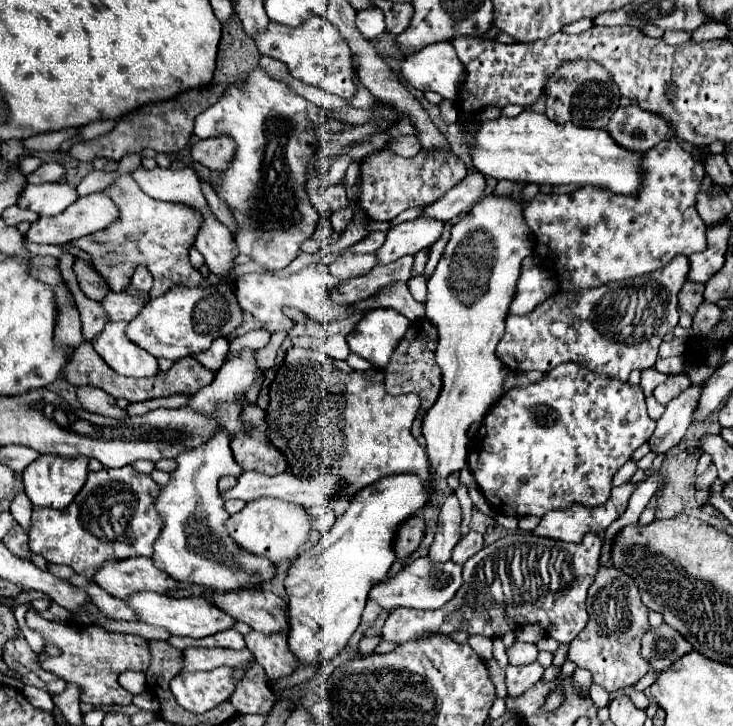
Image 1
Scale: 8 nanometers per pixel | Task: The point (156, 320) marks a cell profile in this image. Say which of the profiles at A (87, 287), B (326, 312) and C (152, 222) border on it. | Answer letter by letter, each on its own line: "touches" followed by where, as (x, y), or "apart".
A: apart
B: touches (236, 298)
C: touches (175, 286)

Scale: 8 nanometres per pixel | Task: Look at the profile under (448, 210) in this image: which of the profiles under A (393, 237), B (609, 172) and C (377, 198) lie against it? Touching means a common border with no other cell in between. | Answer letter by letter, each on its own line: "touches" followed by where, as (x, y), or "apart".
A: touches (432, 218)
B: touches (481, 173)
C: touches (446, 191)

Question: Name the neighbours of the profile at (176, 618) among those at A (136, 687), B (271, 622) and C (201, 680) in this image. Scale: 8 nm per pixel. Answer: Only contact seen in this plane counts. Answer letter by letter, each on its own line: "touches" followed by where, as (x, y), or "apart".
A: apart
B: touches (222, 609)
C: apart

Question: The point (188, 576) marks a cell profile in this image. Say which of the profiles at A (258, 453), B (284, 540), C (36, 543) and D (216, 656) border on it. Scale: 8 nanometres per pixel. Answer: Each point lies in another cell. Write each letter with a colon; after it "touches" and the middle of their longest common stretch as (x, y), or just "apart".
A: touches (234, 457)
B: touches (245, 549)
C: touches (161, 519)
D: apart

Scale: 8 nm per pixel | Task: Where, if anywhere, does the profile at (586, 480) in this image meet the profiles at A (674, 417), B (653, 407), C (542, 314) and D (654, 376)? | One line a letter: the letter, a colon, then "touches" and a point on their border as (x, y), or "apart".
A: touches (652, 433)
B: touches (647, 411)
C: touches (589, 369)
D: touches (642, 389)

